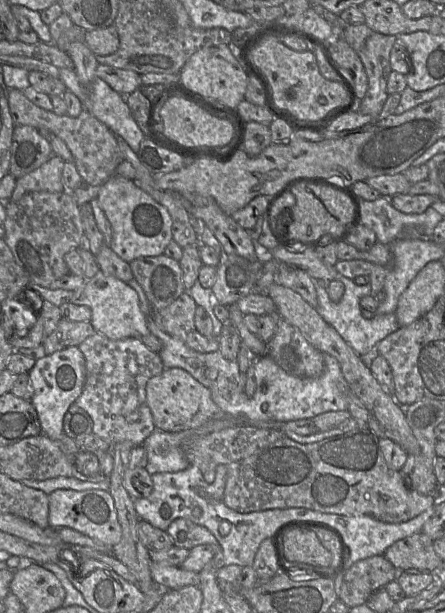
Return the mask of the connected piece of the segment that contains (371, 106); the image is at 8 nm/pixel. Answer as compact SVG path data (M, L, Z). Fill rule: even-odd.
M365 23L346 25L343 30L337 31L336 37L341 37L357 53L367 75L367 92L365 96L359 100L355 110L364 115L378 117L388 97L388 93L386 91L387 79L392 70L390 66L390 52L397 40L397 37L395 35L384 35L375 32Z

